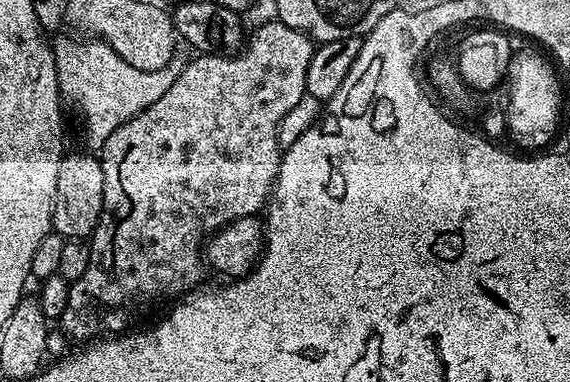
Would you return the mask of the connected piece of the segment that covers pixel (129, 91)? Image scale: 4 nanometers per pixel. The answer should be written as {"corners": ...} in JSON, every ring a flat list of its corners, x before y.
{"corners":[[93,36,70,37,74,38,58,38,52,42,58,88,63,99,78,109,86,142,94,146,90,148,102,147,120,124,148,108,148,104,156,104,156,100,172,88,172,80,176,80,182,71,183,63,175,60,156,72,144,72,140,68,132,68,128,60,116,56,107,42]]}

